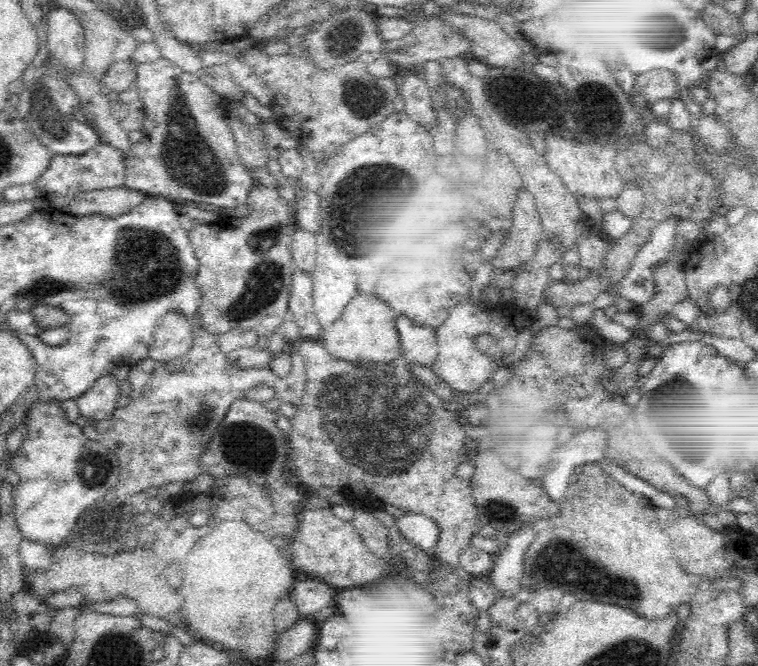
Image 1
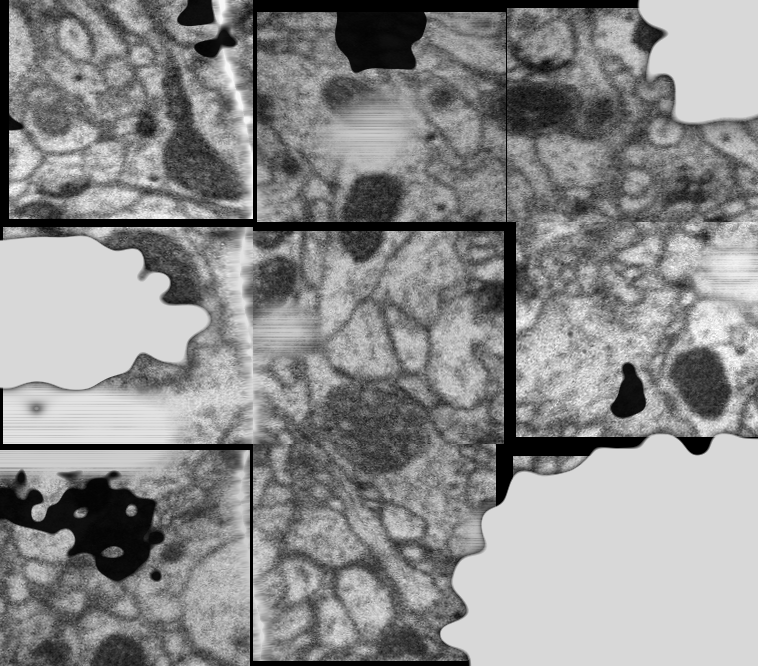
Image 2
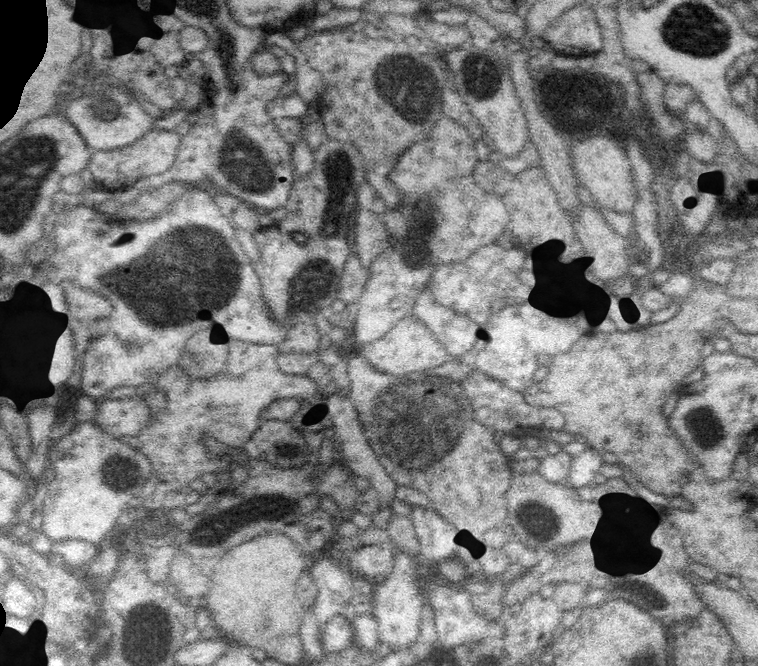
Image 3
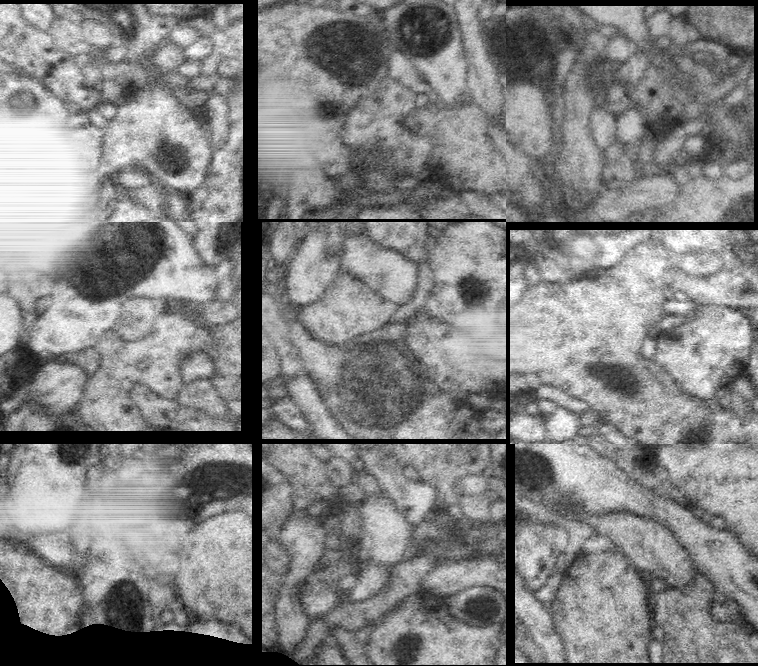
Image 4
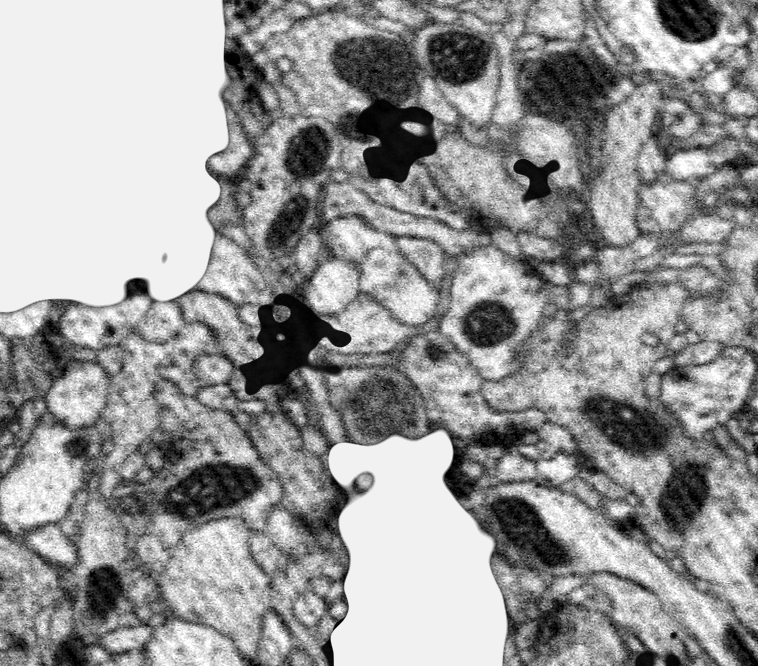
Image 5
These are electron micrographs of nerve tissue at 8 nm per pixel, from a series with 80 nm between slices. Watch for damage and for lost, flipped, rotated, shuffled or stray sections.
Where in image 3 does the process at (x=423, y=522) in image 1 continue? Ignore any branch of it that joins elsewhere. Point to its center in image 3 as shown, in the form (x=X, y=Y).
(x=439, y=540)

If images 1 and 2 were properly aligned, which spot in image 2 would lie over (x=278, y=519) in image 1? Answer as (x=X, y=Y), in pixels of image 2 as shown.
(x=272, y=505)

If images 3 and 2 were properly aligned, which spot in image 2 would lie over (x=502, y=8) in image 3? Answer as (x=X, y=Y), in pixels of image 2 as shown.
(x=464, y=34)

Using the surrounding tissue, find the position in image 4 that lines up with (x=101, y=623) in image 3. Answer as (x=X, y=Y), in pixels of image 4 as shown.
(x=81, y=612)

